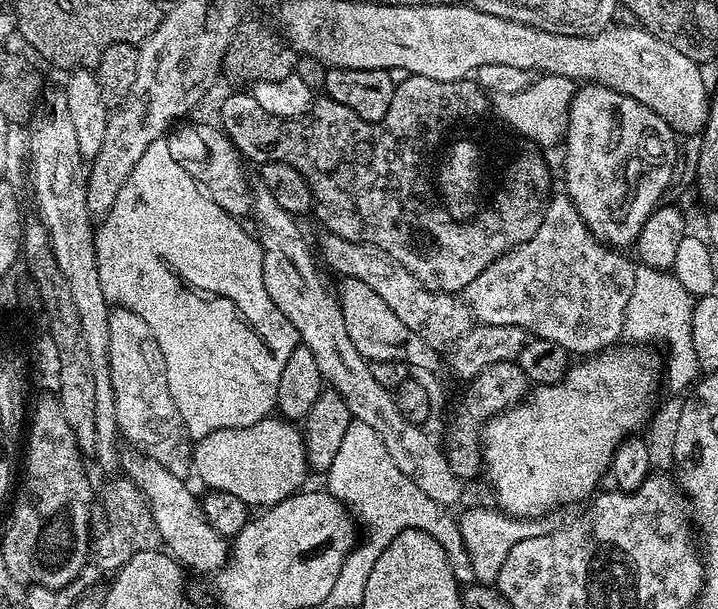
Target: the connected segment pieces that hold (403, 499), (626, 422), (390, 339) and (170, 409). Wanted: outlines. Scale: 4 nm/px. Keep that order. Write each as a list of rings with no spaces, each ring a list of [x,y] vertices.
[[[353,419],[346,434],[343,435],[341,450],[342,453],[334,458],[332,468],[326,473],[326,479],[328,479],[326,488],[337,500],[351,506],[354,512],[354,507],[356,507],[357,513],[355,512],[355,515],[357,517],[360,515],[364,519],[364,528],[367,533],[372,535],[372,544],[380,544],[380,536],[384,536],[384,532],[388,532],[388,528],[396,528],[396,524],[401,524],[403,528],[420,528],[423,531],[431,532],[442,549],[446,550],[446,558],[450,562],[452,573],[460,585],[467,586],[477,583],[474,569],[470,564],[470,556],[462,542],[457,517],[451,516],[448,513],[451,511],[447,507],[434,503],[430,497],[422,494],[422,490],[416,488],[416,483],[406,474],[402,474],[402,470],[398,470],[394,458],[390,458],[390,450],[386,450],[386,442],[382,442],[382,438],[378,438],[374,426],[366,426],[366,422]]]
[[[632,342],[628,348],[613,346],[604,349],[602,352],[589,355],[581,364],[573,363],[568,369],[568,373],[558,382],[553,384],[538,384],[539,391],[536,396],[526,398],[516,403],[512,408],[498,413],[496,416],[489,418],[483,425],[482,445],[483,445],[483,471],[487,474],[488,480],[492,483],[492,488],[496,491],[495,503],[499,505],[509,516],[517,517],[543,517],[543,512],[551,510],[555,504],[564,504],[567,500],[582,499],[583,496],[591,497],[597,491],[596,483],[600,479],[605,479],[606,473],[611,469],[612,456],[616,453],[616,448],[629,436],[639,433],[640,427],[648,420],[648,415],[652,412],[652,399],[656,396],[656,383],[662,380],[662,360],[654,356],[643,343]]]
[[[345,276],[339,282],[338,299],[342,317],[345,318],[346,329],[358,354],[369,362],[393,360],[396,364],[409,364],[412,368],[435,366],[437,349],[414,334],[414,330],[410,330],[410,326],[406,326],[406,322],[402,322],[402,318],[398,318],[398,314],[394,314],[394,310],[390,310],[390,306],[386,306],[386,302],[382,302],[382,298],[378,298],[370,286],[366,286],[366,282],[353,276]]]
[[[113,307],[109,314],[109,364],[111,382],[113,384],[116,417],[123,439],[132,443],[131,447],[144,456],[149,456],[158,466],[170,470],[170,474],[184,478],[193,471],[192,450],[194,441],[189,436],[182,422],[182,414],[178,414],[178,406],[174,406],[174,398],[170,398],[169,379],[166,378],[165,356],[156,336],[149,324],[138,314],[128,308]]]

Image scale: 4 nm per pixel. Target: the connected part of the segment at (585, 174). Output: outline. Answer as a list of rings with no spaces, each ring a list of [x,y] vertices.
[[[585,83],[575,89],[568,111],[568,130],[564,133],[564,184],[578,214],[598,240],[610,248],[624,250],[635,245],[639,232],[657,205],[665,199],[664,191],[676,168],[677,133],[672,131],[650,106],[644,106],[630,96],[623,96],[605,84]]]

